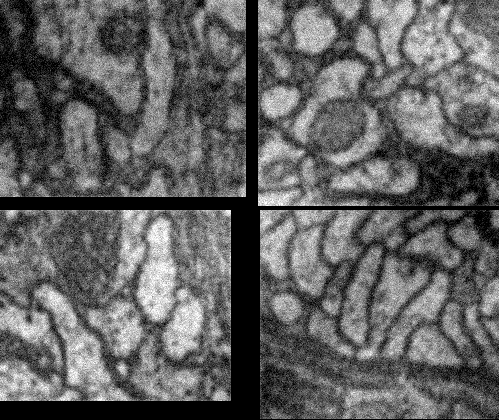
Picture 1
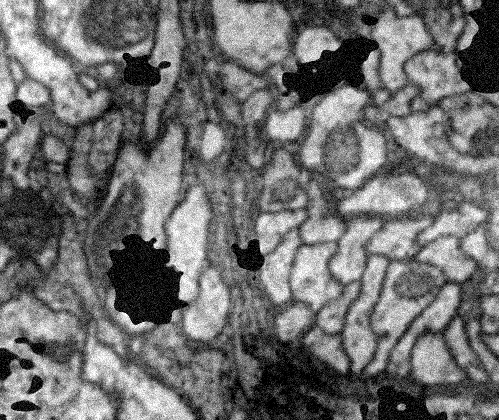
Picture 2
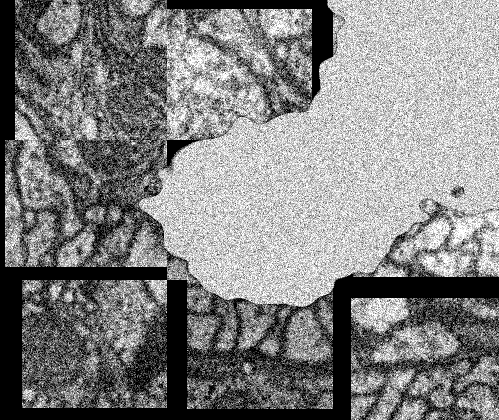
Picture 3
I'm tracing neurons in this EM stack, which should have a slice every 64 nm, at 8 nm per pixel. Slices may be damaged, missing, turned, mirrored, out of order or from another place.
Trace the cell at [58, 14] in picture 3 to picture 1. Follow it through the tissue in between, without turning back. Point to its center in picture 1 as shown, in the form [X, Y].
[181, 338]

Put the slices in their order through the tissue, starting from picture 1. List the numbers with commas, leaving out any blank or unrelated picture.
1, 2, 3

